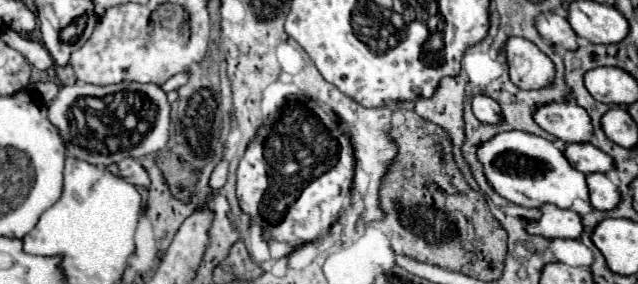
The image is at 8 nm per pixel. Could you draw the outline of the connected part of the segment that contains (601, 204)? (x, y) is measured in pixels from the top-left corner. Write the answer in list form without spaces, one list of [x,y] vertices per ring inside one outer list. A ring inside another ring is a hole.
[[[588,174],[588,188],[590,188],[590,202],[596,210],[614,210],[622,196],[618,194],[618,186],[606,174]]]

